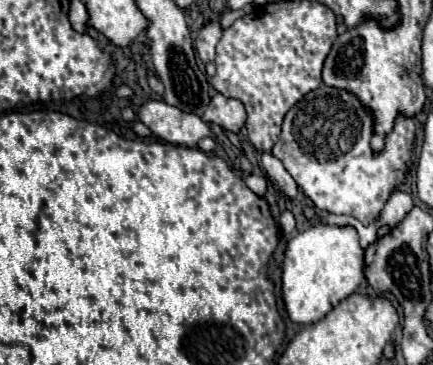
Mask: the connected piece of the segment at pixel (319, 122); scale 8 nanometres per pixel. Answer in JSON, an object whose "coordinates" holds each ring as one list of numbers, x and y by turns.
{"coordinates":[[321,84,287,112,273,154,319,210,353,216,369,226,379,218,391,192,407,180,407,166,415,154,417,120,415,116,397,114,393,130,385,136,385,146,379,154,371,150,373,124,373,112,355,94]]}

